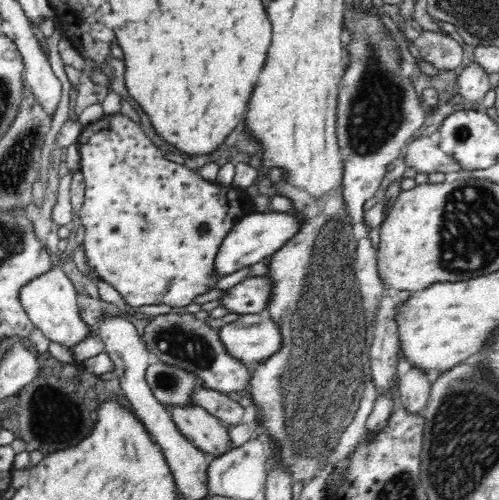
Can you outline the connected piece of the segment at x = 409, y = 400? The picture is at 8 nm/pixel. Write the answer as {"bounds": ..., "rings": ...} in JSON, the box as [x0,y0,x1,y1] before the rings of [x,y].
{"bounds":[397,368,431,416],"rings":[[[419,368],[410,369],[399,378],[397,386],[398,405],[412,416],[421,415],[428,404],[431,385],[426,377],[426,372]]]}

